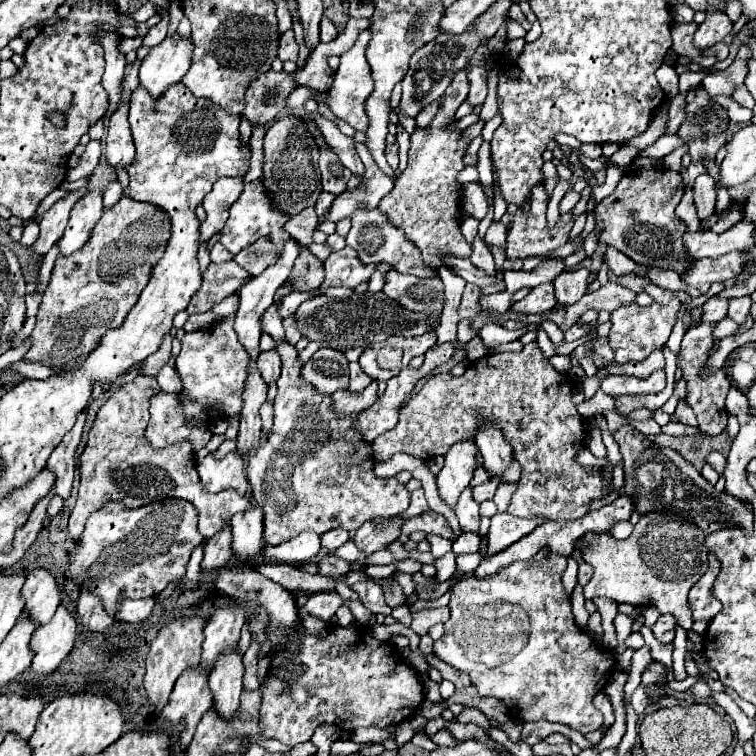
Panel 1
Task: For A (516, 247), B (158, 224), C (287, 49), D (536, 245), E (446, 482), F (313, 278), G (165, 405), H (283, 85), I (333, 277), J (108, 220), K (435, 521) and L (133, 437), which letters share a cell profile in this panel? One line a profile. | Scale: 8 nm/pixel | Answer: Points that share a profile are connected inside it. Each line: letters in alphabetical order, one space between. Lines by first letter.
A D
B J
C
E
F
G
H
I
K
L

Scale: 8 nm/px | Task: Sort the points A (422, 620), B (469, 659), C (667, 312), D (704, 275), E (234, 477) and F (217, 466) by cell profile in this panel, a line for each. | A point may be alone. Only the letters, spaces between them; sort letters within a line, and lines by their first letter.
A
B
C
D
E F

